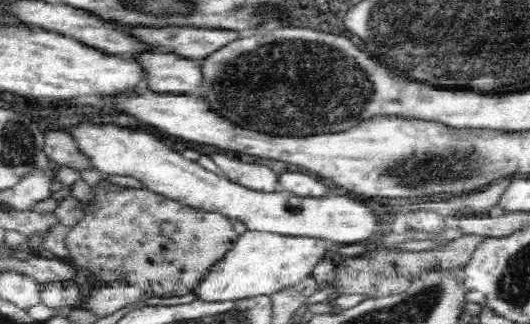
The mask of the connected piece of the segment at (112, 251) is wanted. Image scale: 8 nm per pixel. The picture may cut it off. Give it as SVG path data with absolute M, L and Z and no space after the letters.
M107 179L90 186L92 201L81 201L83 217L69 228L64 239L74 267L89 269L105 284L125 283L141 288L147 297L179 297L191 294L193 287L205 278L213 263L235 245L238 234L230 218L185 206L151 190L139 190L113 184Z

